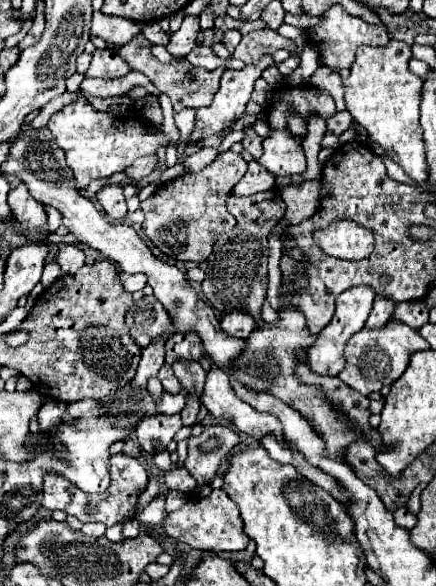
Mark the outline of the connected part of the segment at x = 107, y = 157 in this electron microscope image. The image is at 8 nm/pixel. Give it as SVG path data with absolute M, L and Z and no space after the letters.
M78 99L54 113L48 121L48 129L56 137L56 143L64 149L78 189L84 189L94 179L106 179L118 171L124 171L138 157L152 155L160 145L168 145L168 139L160 129L158 133L150 133L152 125L138 111L128 111L128 115L118 115L116 119L108 113L94 111L84 99Z

